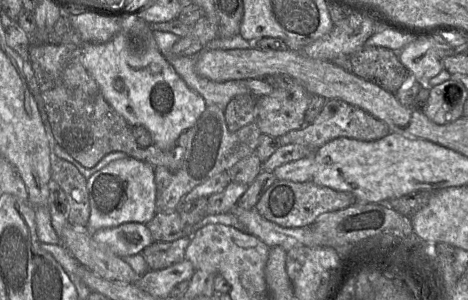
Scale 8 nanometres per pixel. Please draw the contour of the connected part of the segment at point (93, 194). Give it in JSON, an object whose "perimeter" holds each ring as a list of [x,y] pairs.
{"perimeter":[[[132,157],[115,160],[92,174],[87,180],[90,232],[124,223],[146,224],[156,215],[156,183],[154,167]]]}

